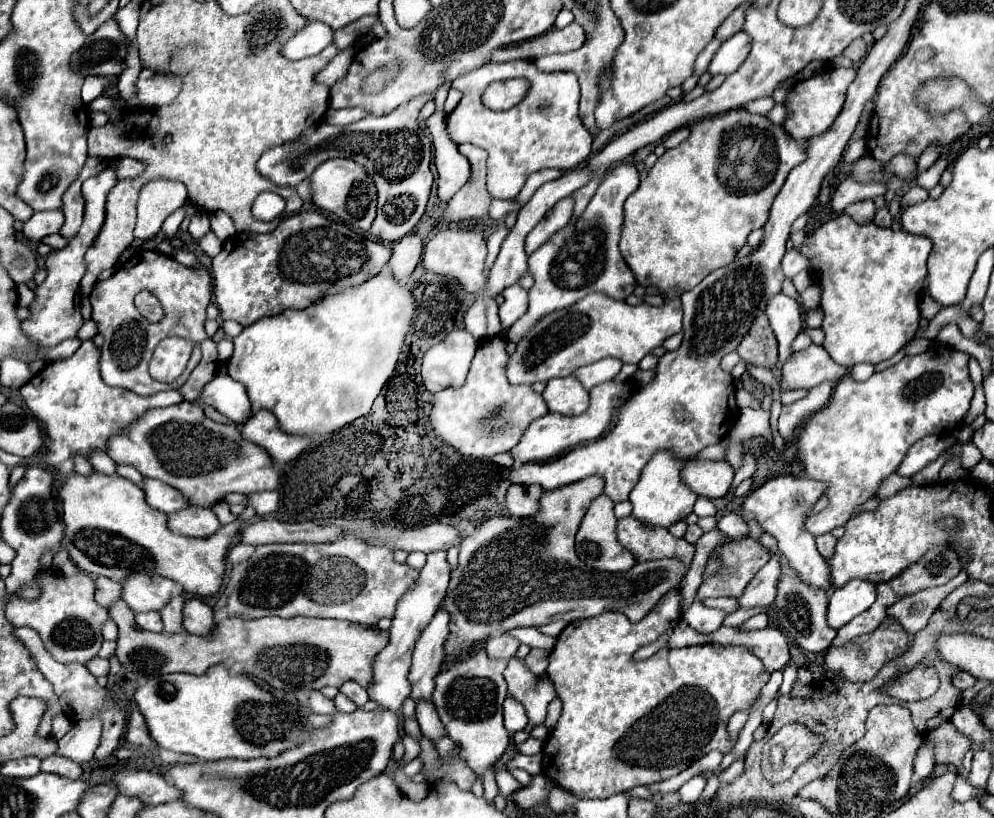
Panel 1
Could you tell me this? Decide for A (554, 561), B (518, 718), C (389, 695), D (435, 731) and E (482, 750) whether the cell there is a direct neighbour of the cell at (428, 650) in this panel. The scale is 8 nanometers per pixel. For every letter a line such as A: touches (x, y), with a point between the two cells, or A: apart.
A: touches (448, 631)
B: apart
C: touches (413, 650)
D: touches (423, 699)
E: touches (434, 681)

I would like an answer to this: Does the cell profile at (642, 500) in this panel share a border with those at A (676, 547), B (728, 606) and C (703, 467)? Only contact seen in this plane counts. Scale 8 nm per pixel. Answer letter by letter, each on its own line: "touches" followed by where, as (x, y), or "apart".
A: touches (647, 523)
B: apart
C: touches (684, 481)

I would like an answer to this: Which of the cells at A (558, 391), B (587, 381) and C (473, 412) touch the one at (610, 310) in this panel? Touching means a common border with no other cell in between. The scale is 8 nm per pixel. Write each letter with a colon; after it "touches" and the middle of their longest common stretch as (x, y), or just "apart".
A: touches (558, 377)
B: touches (596, 361)
C: touches (509, 380)

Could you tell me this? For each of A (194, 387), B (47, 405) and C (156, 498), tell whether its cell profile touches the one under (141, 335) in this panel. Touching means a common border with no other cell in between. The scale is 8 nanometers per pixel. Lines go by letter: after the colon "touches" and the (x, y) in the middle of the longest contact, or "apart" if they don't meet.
A: touches (197, 364)
B: touches (124, 387)
C: apart

